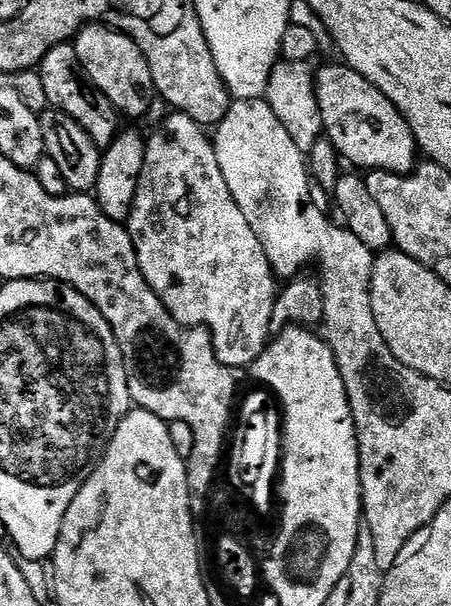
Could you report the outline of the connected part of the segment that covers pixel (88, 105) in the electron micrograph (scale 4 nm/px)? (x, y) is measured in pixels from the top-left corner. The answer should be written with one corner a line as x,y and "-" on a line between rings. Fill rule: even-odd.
74,43
58,44
53,50
49,50
49,54
45,54
45,58
39,63
37,71
52,109
69,114
69,118
73,118
73,122
77,122
77,126
81,126
81,130
89,134
96,148
105,150
115,141
121,131
120,113
104,98
101,90
97,90
87,79
87,73
77,58

